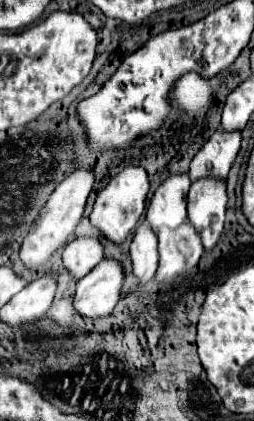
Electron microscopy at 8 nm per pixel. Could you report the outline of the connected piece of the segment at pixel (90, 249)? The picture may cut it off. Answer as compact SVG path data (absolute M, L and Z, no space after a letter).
M77 237L63 249L63 265L71 277L83 279L103 259L103 247L95 237Z

